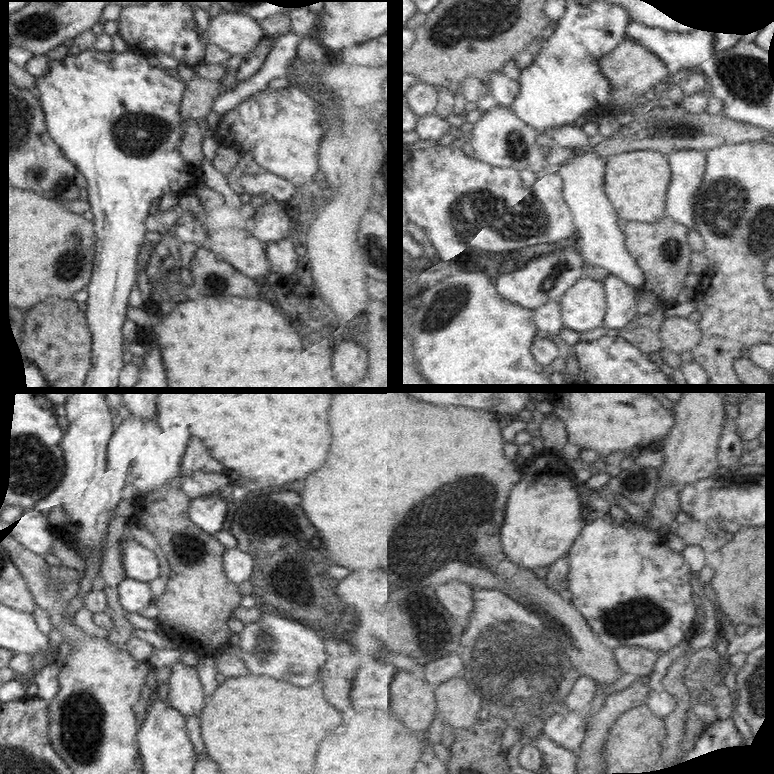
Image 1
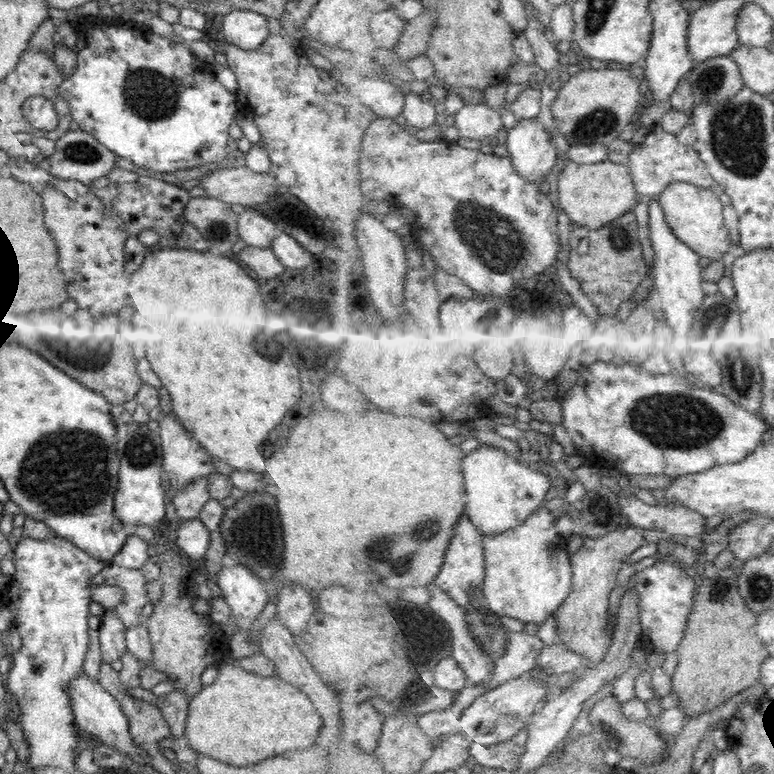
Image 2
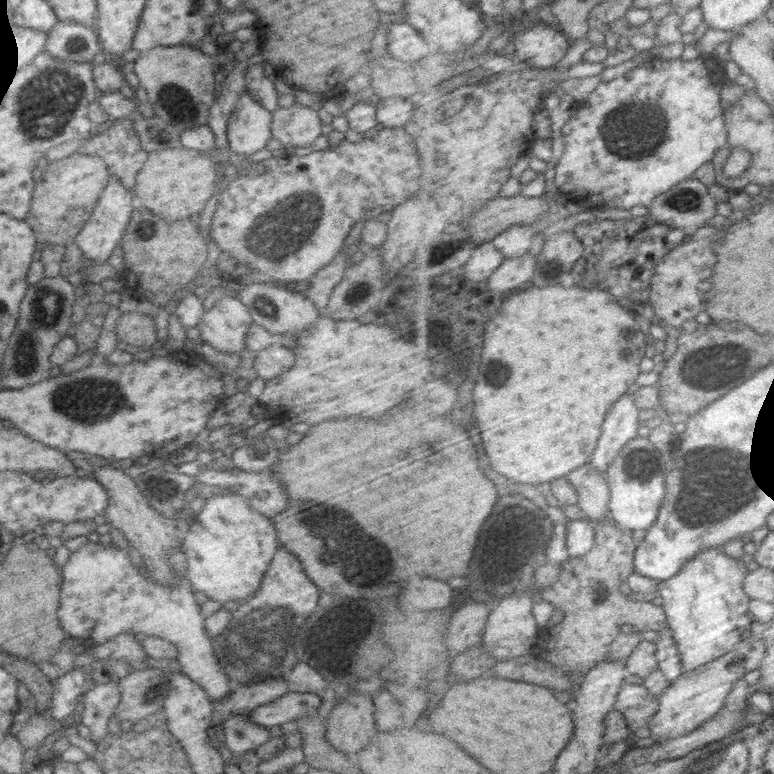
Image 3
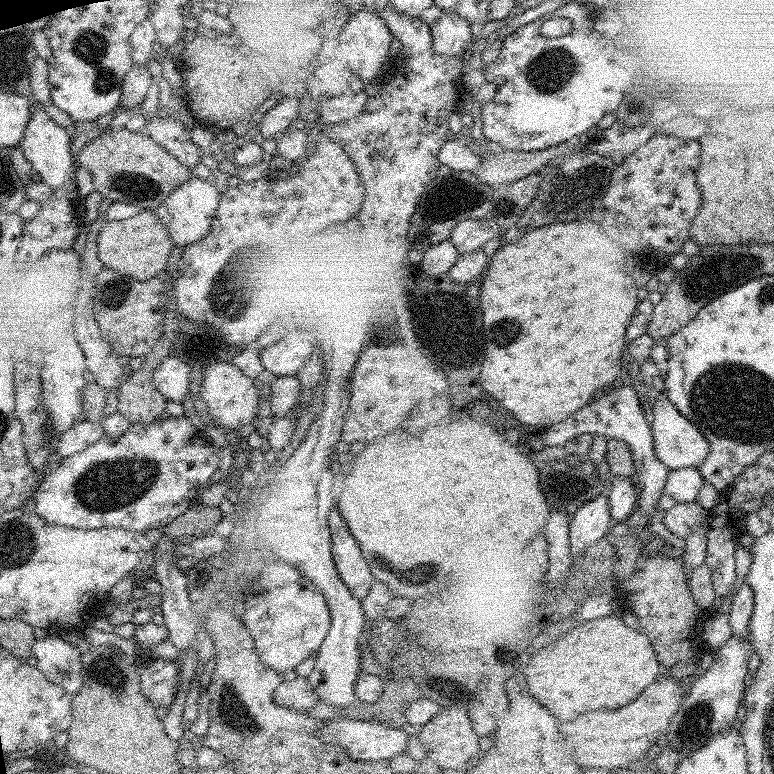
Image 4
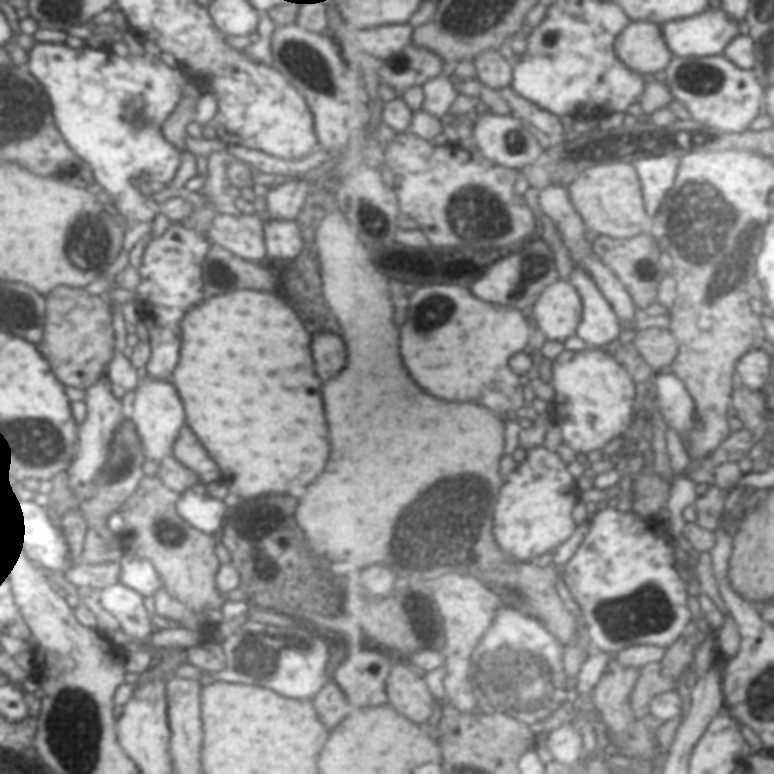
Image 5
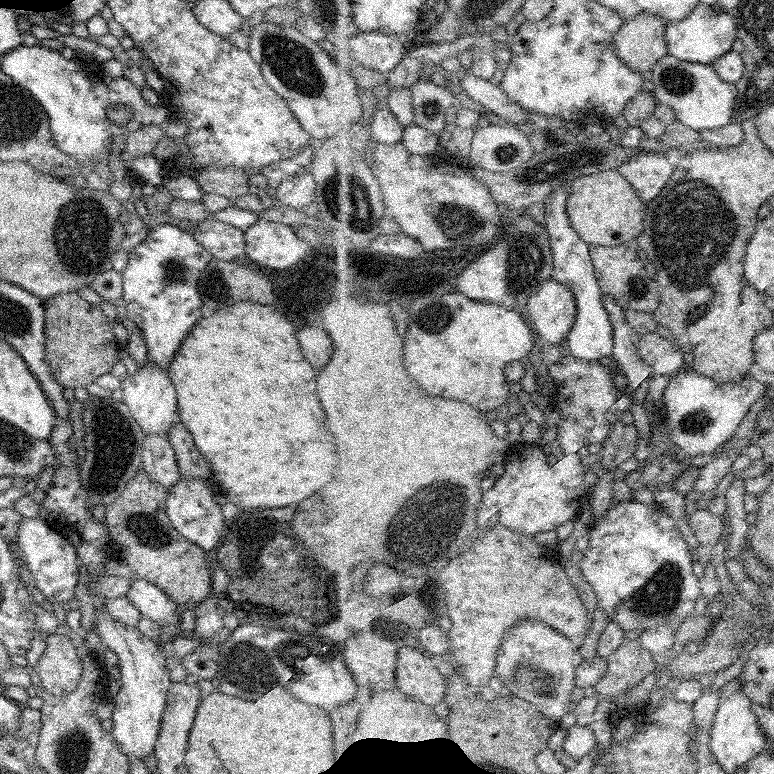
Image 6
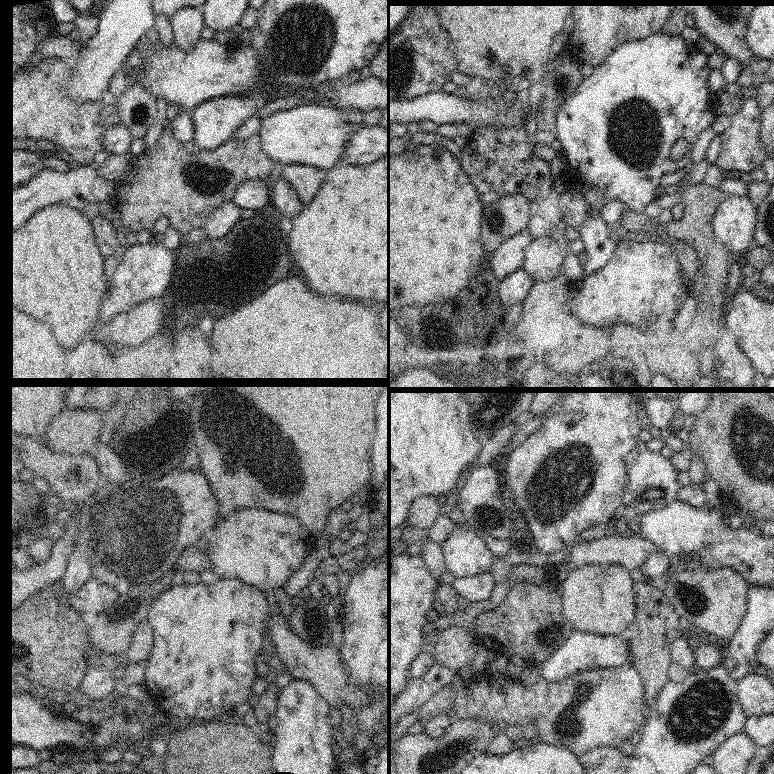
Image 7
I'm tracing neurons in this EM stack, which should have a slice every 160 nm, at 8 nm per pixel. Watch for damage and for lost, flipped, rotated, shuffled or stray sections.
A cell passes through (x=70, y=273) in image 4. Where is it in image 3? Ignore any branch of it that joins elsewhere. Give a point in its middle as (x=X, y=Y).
(x=58, y=206)

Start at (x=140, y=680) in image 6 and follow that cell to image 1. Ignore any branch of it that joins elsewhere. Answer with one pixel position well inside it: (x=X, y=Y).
(x=168, y=761)

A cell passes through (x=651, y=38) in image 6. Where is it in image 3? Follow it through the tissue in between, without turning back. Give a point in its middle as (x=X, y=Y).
(x=178, y=81)

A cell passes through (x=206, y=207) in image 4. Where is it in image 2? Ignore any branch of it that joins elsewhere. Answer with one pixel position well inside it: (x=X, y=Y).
(x=534, y=155)

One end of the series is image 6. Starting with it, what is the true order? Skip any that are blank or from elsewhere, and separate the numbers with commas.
6, 5, 1, 7, 3, 2, 4

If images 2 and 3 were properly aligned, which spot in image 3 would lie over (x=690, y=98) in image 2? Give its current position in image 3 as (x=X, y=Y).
(x=96, y=77)

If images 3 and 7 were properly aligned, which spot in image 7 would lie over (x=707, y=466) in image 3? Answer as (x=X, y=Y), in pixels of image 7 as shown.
(x=309, y=59)

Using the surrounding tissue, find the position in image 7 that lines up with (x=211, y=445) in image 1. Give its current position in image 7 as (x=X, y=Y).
(x=327, y=194)

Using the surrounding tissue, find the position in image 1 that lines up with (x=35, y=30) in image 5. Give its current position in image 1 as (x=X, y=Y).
(x=31, y=39)

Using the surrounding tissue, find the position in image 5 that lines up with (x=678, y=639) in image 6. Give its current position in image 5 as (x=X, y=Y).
(x=667, y=648)

